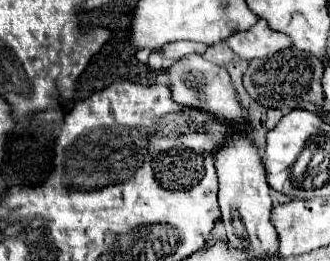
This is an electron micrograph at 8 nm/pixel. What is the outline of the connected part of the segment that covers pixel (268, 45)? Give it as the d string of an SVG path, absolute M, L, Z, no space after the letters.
M259 19L249 31L233 33L233 37L227 39L227 45L233 49L235 55L239 55L245 61L269 57L277 51L291 47L289 37L277 35L277 31L269 31L269 27L265 27L263 19Z

